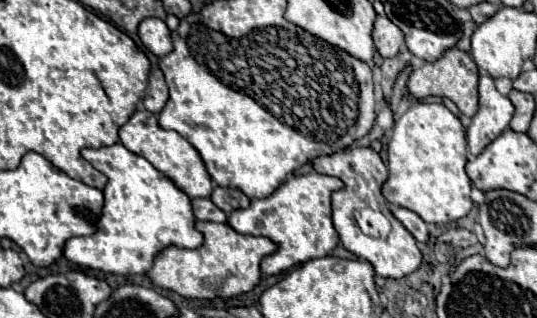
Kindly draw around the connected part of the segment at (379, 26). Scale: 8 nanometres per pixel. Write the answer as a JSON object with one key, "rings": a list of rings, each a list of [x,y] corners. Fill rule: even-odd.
{"rings":[[[377,16],[373,28],[373,42],[383,58],[395,58],[405,44],[405,36],[387,16]]]}

